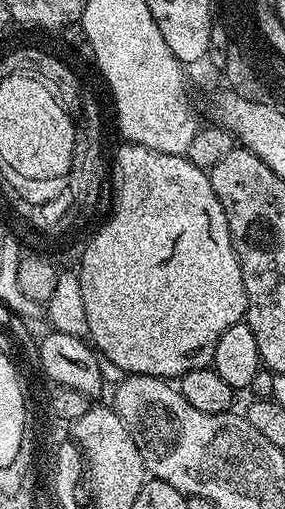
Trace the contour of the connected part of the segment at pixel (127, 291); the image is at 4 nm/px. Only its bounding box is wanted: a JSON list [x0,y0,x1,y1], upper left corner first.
[77,148,247,378]

